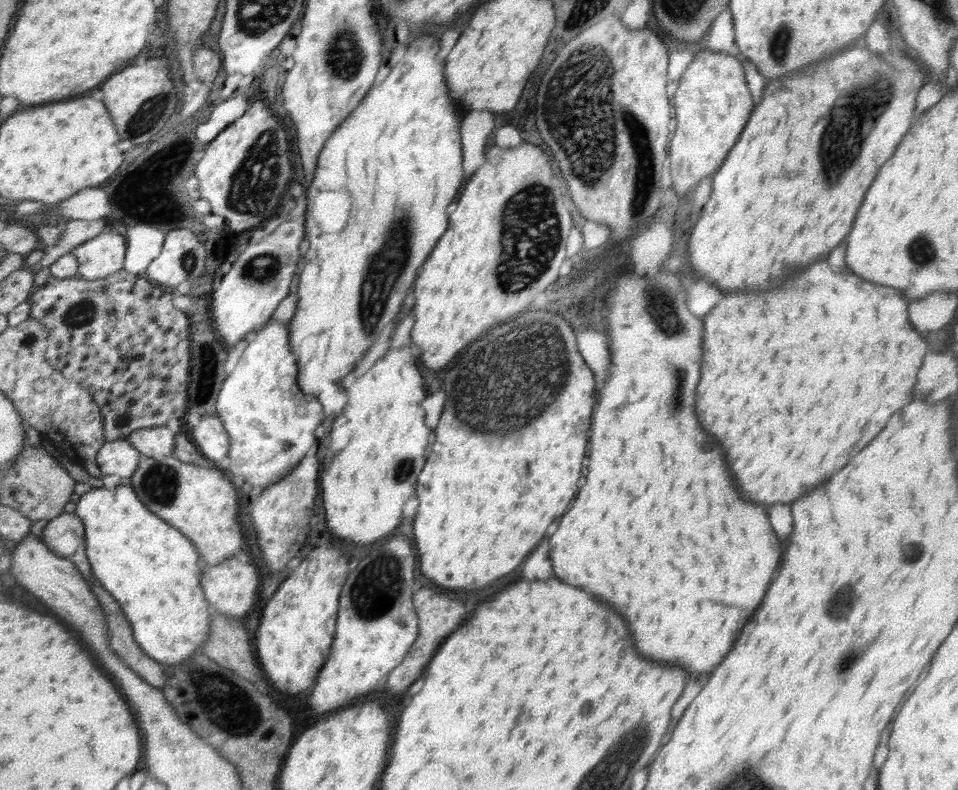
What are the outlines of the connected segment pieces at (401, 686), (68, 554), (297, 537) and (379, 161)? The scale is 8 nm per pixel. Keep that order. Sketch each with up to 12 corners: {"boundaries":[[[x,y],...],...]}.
{"boundaries":[[[413,594],[416,640],[383,679],[394,694],[424,672],[440,642],[466,622],[460,598]],[[74,513],[47,522],[40,539],[97,582],[84,558],[85,528]],[[304,456],[252,508],[262,558],[278,574],[310,531],[320,462]],[[434,33],[330,135],[290,351],[338,382],[464,185]]]}

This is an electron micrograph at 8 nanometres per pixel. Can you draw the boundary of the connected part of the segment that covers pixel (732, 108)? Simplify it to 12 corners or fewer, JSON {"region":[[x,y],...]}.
{"region":[[695,55],[672,104],[674,192],[716,174],[755,107],[738,58]]}

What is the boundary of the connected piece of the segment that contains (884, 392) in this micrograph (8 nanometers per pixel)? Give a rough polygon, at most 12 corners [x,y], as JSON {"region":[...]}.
{"region":[[826,260],[704,318],[696,414],[792,502],[906,406],[898,288]]}

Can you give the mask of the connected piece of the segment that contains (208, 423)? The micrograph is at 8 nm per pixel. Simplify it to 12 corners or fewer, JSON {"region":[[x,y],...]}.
{"region":[[206,416],[192,434],[204,456],[225,463],[230,438],[220,417]]}

